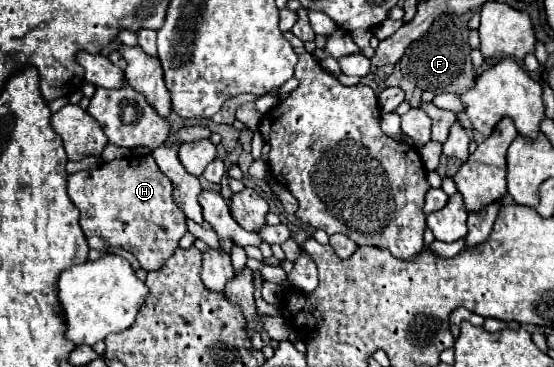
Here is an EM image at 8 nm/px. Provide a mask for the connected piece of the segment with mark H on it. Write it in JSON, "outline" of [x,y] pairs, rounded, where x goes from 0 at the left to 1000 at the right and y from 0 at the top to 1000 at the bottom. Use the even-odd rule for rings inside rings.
{"outline":[[[271,422],[264,428],[227,428],[184,444],[184,455],[141,466],[123,477],[123,531],[130,553],[144,569],[144,619],[155,640],[159,673],[177,689],[191,689],[199,673],[220,673],[235,684],[256,722],[260,738],[285,738],[321,678],[321,657],[336,635],[332,580],[310,553],[310,499],[282,455]]]}

